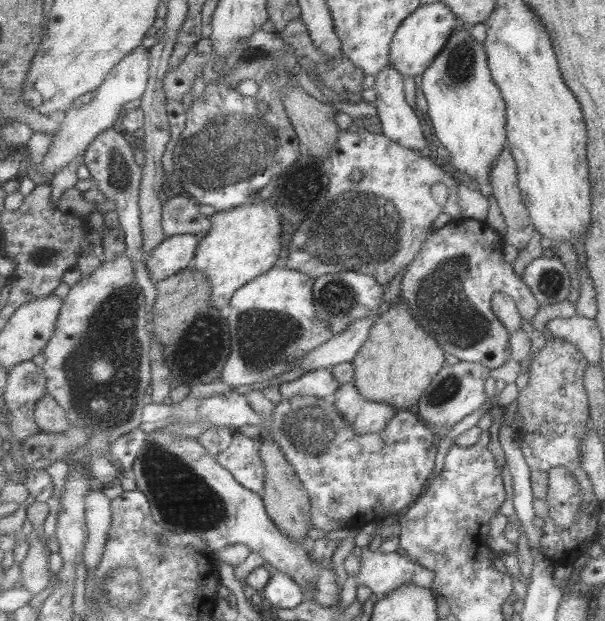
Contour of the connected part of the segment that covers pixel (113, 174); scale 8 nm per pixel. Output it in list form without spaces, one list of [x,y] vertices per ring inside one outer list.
[[[113,127],[104,130],[102,134],[92,143],[90,149],[84,156],[84,162],[90,167],[94,179],[98,181],[97,188],[104,194],[104,199],[113,201],[117,206],[119,219],[127,236],[127,251],[136,264],[138,281],[146,292],[148,306],[155,308],[159,300],[159,287],[151,276],[147,266],[147,256],[143,250],[145,246],[145,233],[143,230],[143,211],[141,208],[141,188],[145,169],[136,162],[136,154],[131,144],[119,130]]]

